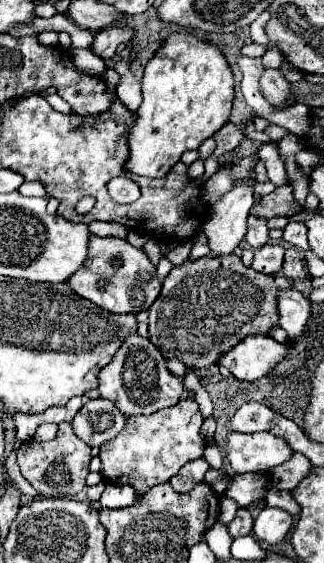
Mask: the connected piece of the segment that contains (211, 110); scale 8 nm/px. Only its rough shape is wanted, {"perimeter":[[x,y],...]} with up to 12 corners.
{"perimeter":[[169,34],[147,62],[127,170],[163,178],[227,122],[215,44]]}

